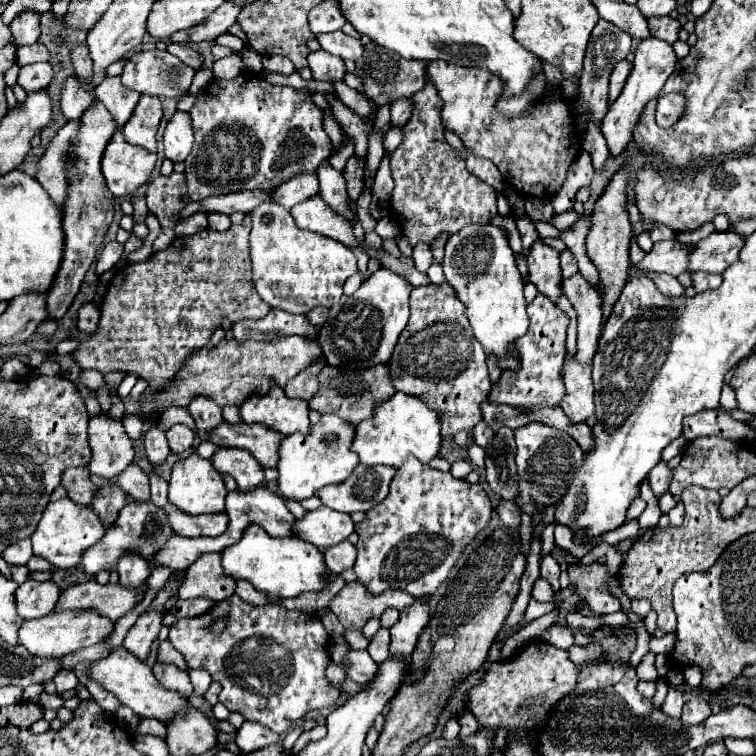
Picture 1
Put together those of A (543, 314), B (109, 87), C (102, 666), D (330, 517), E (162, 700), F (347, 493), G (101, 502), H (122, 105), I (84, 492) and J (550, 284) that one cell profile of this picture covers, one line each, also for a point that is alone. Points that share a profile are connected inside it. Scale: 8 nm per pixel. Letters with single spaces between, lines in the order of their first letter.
A
B H
C E
D
F
G
I
J

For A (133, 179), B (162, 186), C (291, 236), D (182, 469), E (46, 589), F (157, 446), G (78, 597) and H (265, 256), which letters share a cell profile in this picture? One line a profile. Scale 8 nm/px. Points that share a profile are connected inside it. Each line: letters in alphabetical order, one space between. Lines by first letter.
A
B
C H
D
E
F
G

